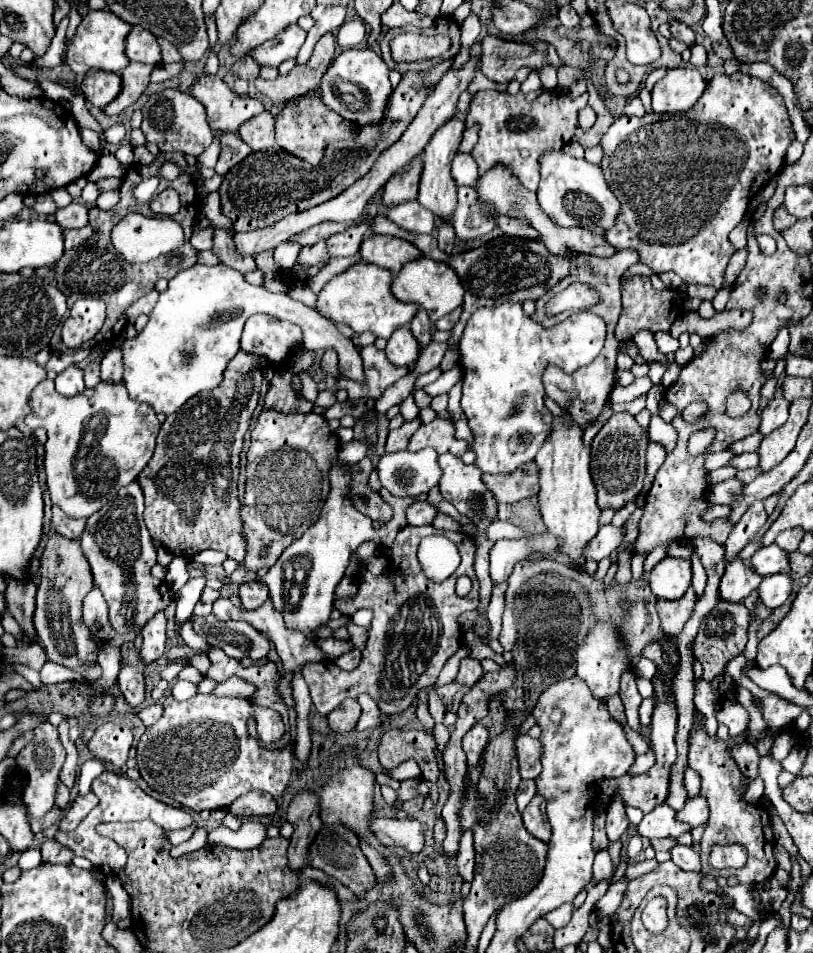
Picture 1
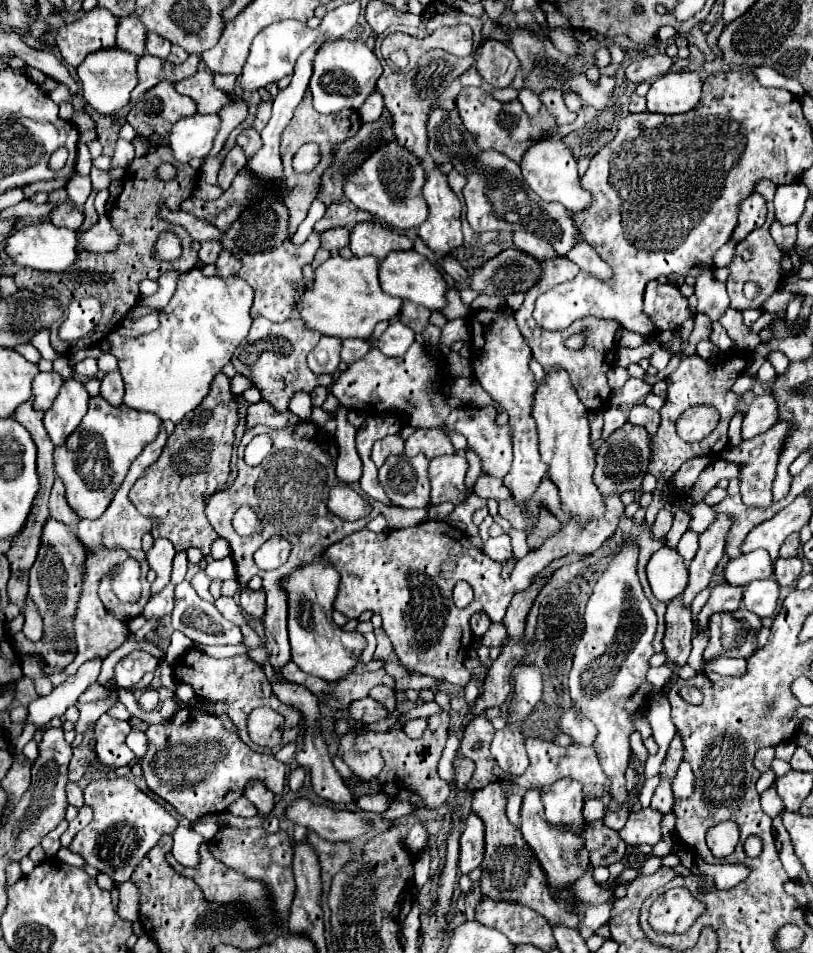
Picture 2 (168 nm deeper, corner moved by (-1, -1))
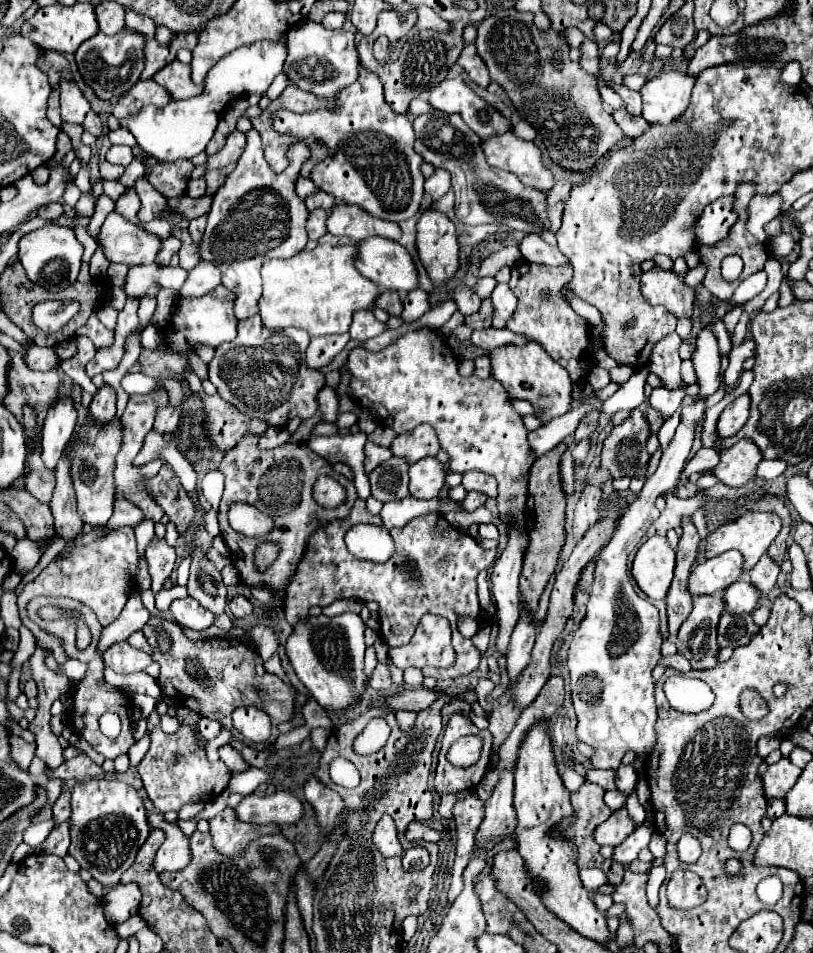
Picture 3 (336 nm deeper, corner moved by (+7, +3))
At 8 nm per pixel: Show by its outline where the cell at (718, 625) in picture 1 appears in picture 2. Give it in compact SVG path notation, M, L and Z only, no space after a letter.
M741 606L737 612L713 614L709 620L709 646L703 652L705 662L717 656L749 658L757 644L757 632L761 630L761 618Z

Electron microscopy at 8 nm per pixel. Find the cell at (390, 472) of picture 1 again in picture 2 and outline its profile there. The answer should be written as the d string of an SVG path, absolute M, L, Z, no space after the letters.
M389 456L379 468L379 482L393 504L401 508L425 508L429 504L429 458Z

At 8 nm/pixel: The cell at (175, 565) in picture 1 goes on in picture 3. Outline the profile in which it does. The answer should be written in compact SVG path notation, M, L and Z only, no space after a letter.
M191 596L175 600L169 610L177 624L185 628L193 628L193 630L209 628L215 618L211 612L205 612L205 608L201 608L201 604L197 604L197 600L193 600Z

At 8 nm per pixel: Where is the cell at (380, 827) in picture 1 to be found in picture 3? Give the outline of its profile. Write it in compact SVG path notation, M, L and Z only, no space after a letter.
M277 792L271 796L249 794L233 810L237 820L251 824L295 824L303 816L301 802L289 792Z

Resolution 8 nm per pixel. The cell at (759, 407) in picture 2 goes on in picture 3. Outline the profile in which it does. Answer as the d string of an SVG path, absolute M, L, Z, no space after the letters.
M743 394L721 412L717 420L717 436L725 438L737 434L739 428L747 422L747 418L749 418L749 394Z

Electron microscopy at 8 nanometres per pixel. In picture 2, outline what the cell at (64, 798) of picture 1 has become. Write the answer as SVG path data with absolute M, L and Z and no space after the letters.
M61 820L61 824L55 828L55 830L51 830L43 840L41 840L41 846L43 846L43 850L47 852L47 856L53 856L59 848L61 848L61 844L59 844L59 836L61 836L61 832L67 828L67 820Z

